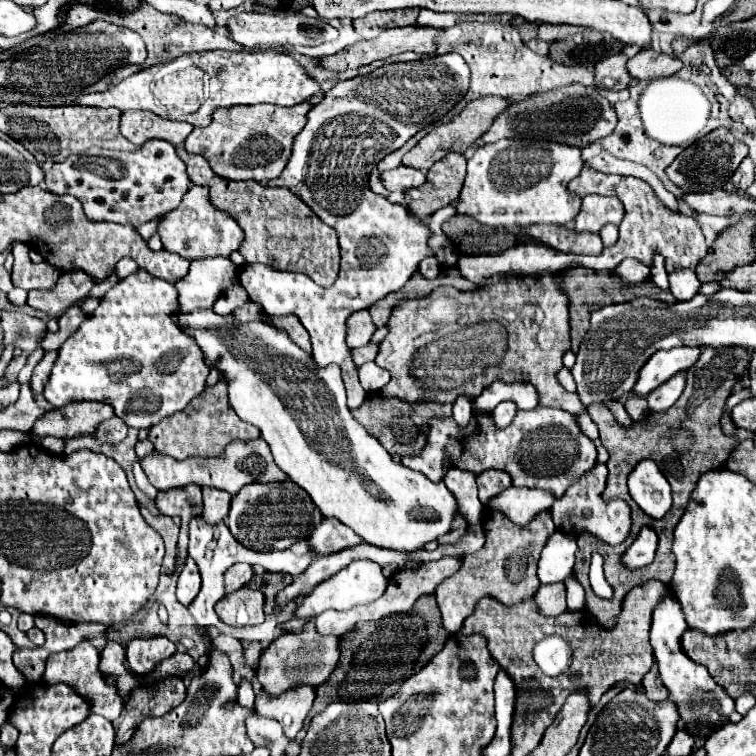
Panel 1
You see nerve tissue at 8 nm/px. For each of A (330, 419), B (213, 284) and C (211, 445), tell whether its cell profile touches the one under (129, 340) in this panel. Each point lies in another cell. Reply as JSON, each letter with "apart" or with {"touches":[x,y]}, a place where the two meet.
{"A":{"touches":[195,343]},"B":{"touches":[177,298]},"C":{"touches":[178,411]}}

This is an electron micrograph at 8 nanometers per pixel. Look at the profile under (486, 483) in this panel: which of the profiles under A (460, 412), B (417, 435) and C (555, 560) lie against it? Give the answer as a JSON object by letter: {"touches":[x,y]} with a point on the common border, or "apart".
{"A":"apart","B":"apart","C":"apart"}

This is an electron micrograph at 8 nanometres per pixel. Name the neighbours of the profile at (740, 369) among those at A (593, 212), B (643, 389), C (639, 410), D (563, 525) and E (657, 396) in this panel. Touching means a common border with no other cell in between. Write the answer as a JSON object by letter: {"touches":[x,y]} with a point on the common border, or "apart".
{"A":"apart","B":{"touches":[696,361]},"C":{"touches":[643,418]},"D":{"touches":[616,498]},"E":{"touches":[676,399]}}

